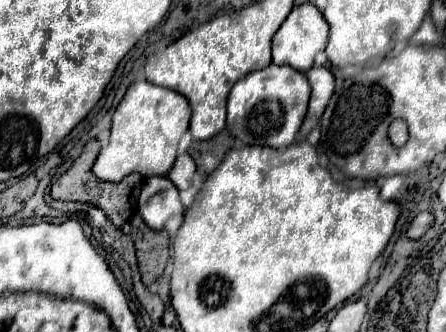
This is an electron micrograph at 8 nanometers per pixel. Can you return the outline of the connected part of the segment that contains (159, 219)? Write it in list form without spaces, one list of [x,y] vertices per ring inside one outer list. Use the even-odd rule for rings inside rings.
[[[155,176],[149,178],[143,186],[143,192],[139,196],[139,212],[149,228],[163,230],[165,222],[171,216],[185,212],[185,206],[179,200],[175,184],[171,184],[169,178]]]

